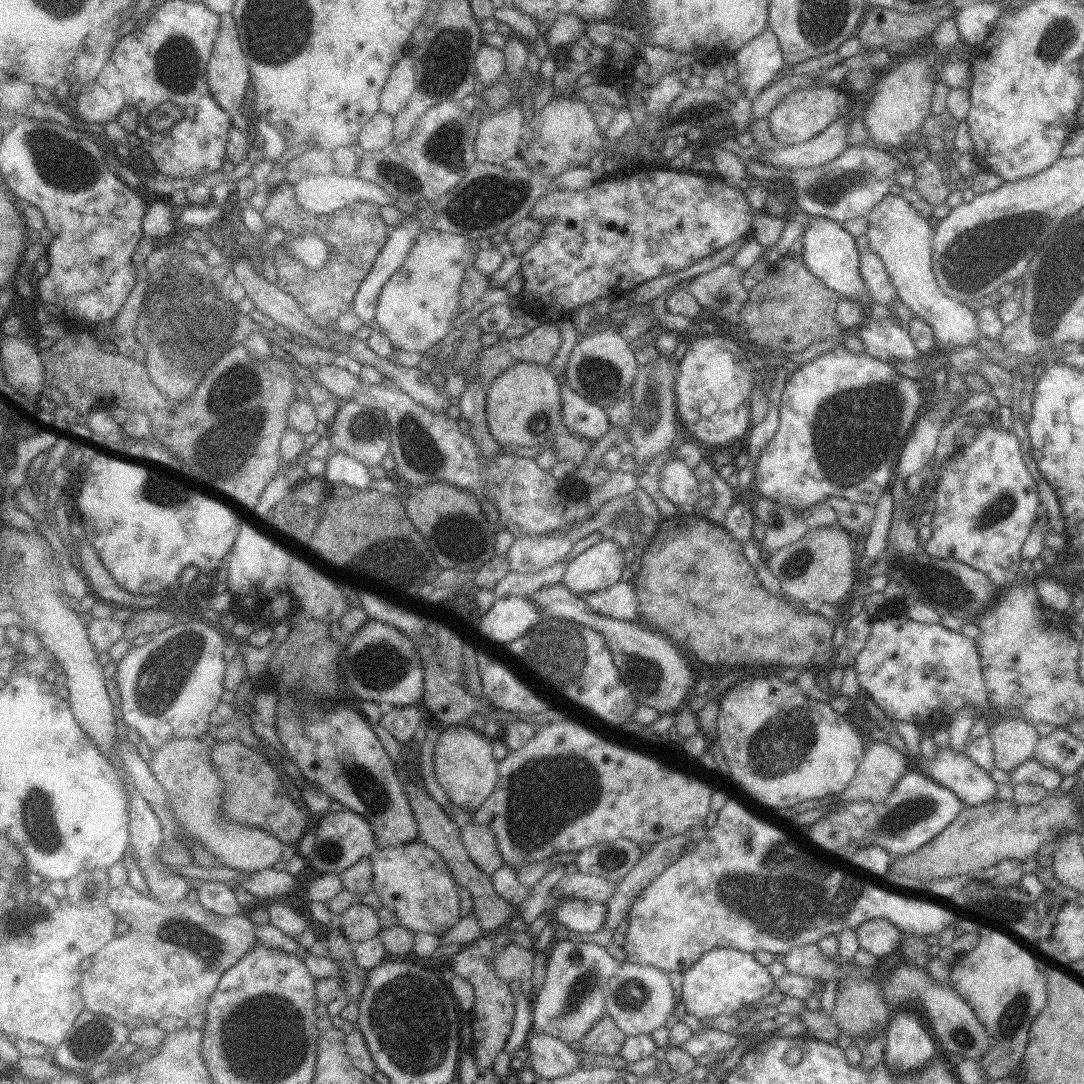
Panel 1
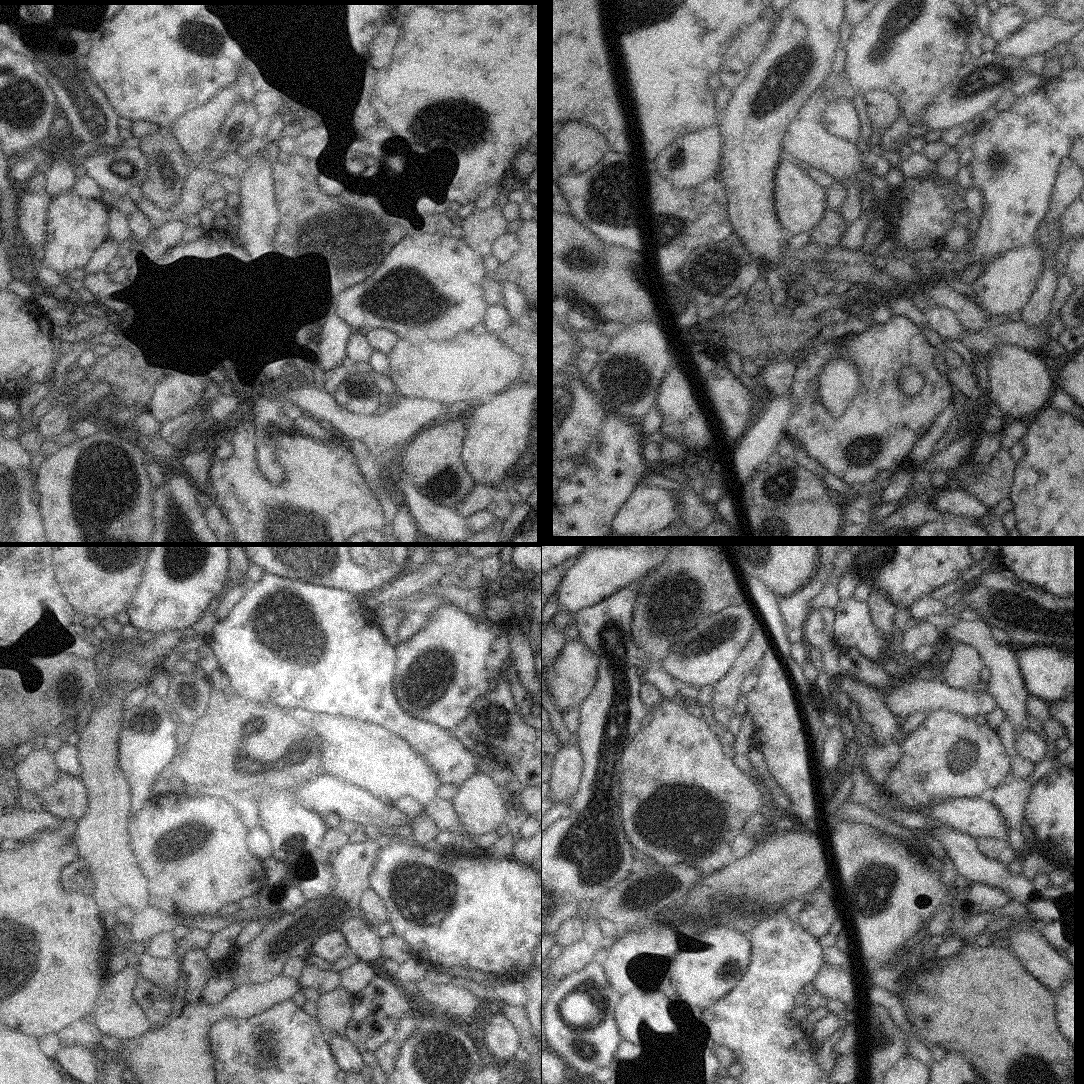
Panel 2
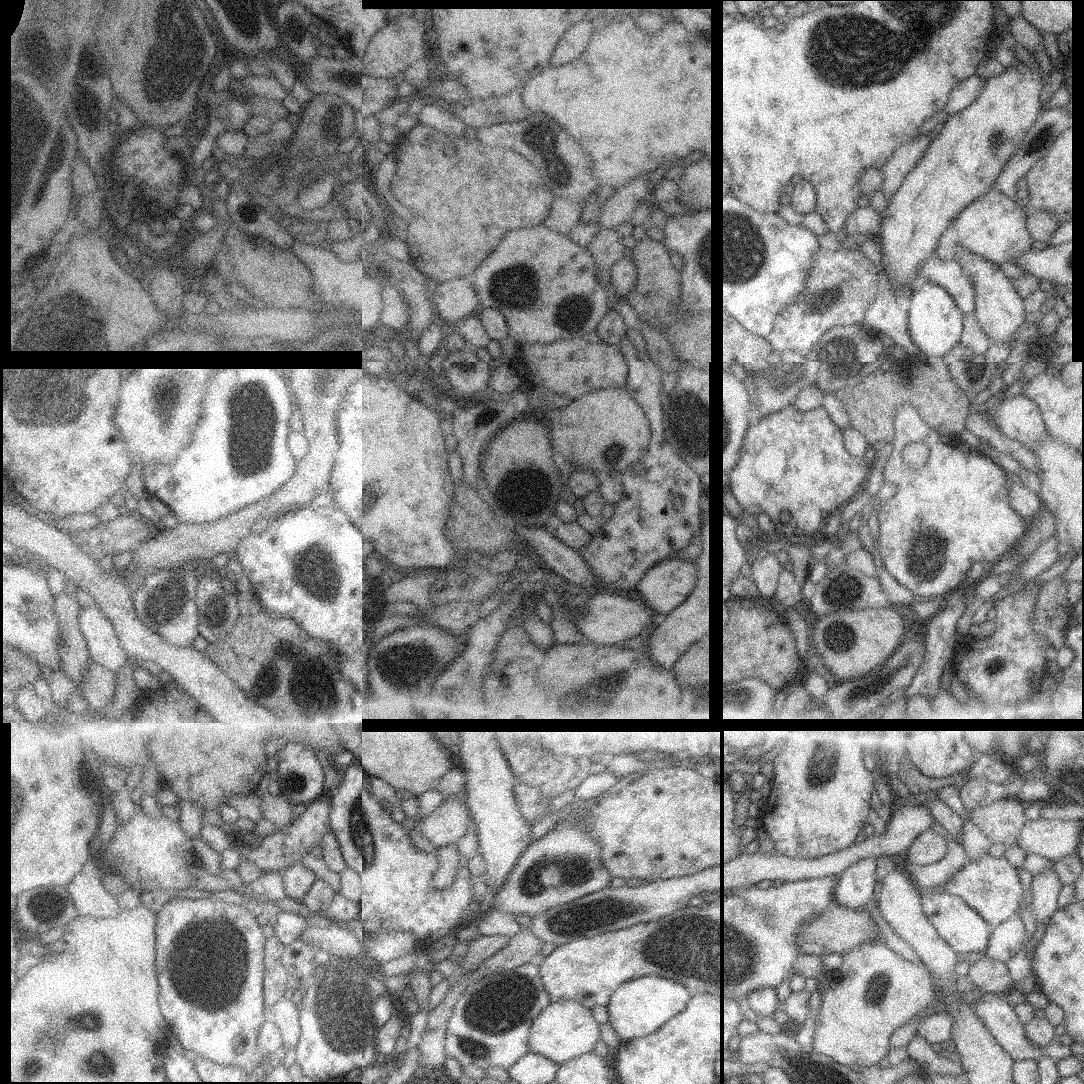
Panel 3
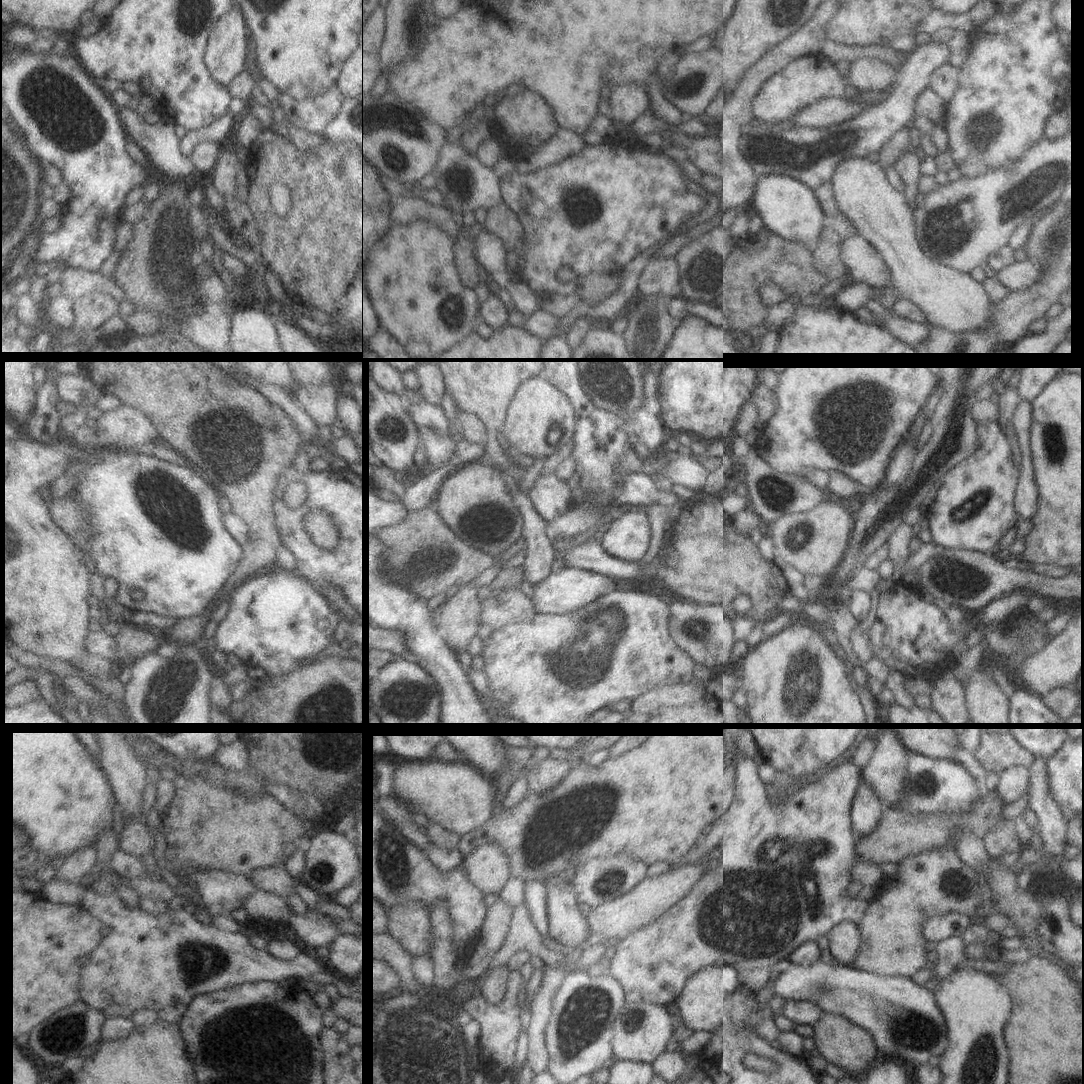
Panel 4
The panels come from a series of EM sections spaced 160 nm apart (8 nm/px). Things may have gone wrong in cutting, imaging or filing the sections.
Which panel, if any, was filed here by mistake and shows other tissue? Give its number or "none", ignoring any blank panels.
none

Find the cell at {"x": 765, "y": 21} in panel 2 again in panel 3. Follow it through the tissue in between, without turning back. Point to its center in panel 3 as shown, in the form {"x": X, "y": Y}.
{"x": 896, "y": 171}

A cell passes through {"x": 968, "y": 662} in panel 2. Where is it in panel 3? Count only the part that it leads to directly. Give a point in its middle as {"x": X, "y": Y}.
{"x": 1000, "y": 821}

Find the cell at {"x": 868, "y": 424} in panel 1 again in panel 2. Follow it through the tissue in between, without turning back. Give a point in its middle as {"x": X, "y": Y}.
{"x": 875, "y": 434}

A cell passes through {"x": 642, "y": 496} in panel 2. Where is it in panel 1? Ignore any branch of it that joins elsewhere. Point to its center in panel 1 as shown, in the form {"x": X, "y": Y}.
{"x": 600, "y": 567}

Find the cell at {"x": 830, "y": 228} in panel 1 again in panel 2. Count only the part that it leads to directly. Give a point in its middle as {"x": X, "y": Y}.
{"x": 801, "y": 203}

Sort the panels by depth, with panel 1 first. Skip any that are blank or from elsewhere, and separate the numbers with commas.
1, 4, 3, 2

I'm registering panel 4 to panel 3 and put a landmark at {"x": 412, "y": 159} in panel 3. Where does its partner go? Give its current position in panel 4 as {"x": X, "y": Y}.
{"x": 263, "y": 169}

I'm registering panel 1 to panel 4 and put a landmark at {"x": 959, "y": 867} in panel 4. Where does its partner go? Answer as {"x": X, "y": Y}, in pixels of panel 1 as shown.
{"x": 963, "y": 887}

